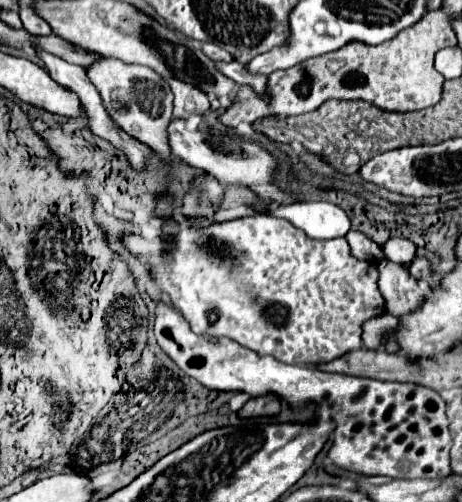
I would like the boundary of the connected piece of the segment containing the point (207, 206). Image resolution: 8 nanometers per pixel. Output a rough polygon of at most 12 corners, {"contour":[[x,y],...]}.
{"contour":[[197,176],[183,198],[189,228],[211,226],[225,188]]}

